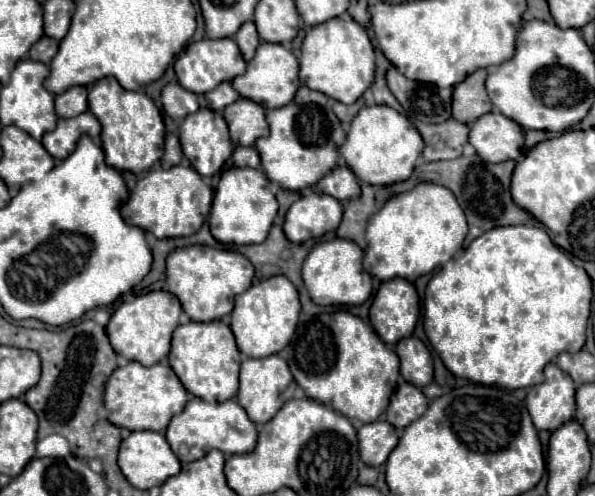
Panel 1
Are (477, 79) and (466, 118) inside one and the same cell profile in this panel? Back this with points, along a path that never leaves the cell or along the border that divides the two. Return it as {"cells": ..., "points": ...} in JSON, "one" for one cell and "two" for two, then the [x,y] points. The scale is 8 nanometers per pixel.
{"cells":"one","points":[[465,108]]}

